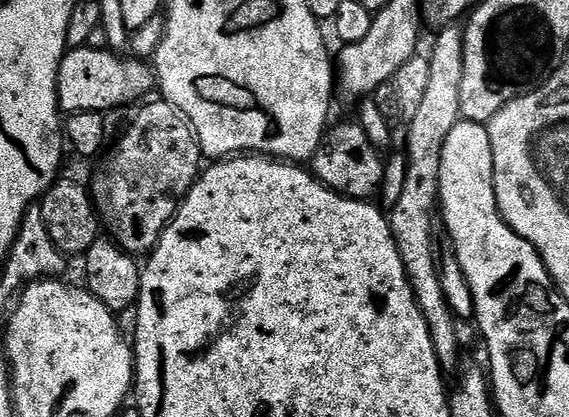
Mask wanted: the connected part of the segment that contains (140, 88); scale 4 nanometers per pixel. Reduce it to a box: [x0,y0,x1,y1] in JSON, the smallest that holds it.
[56,46,154,116]

